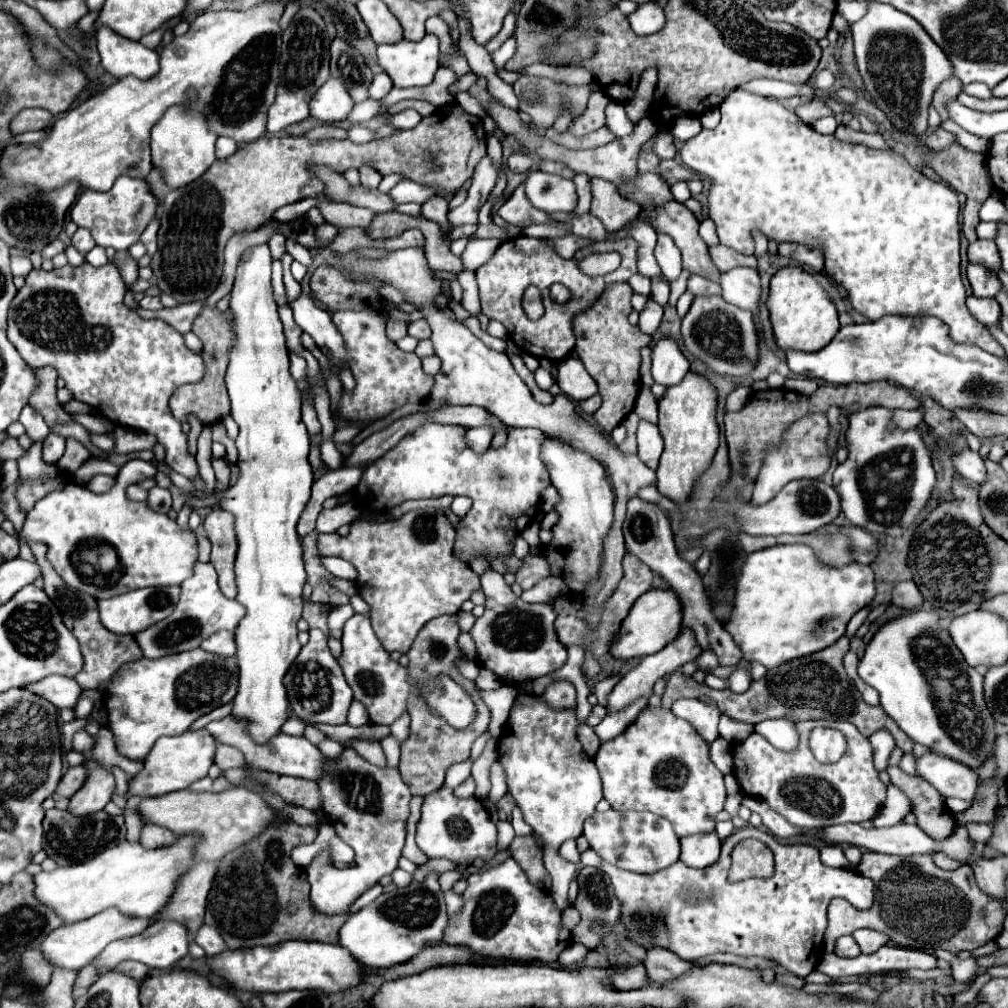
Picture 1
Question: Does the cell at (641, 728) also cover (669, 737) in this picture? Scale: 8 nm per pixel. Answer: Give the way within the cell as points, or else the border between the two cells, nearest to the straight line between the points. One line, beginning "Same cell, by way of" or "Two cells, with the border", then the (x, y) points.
Same cell, by way of (656, 747)

